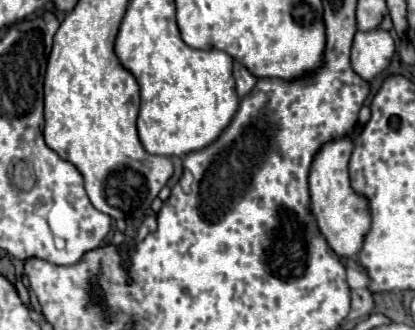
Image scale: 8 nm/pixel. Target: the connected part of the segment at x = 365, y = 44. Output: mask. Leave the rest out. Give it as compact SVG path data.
M384 29L358 31L351 48L351 67L366 81L382 73L394 55L394 39Z

